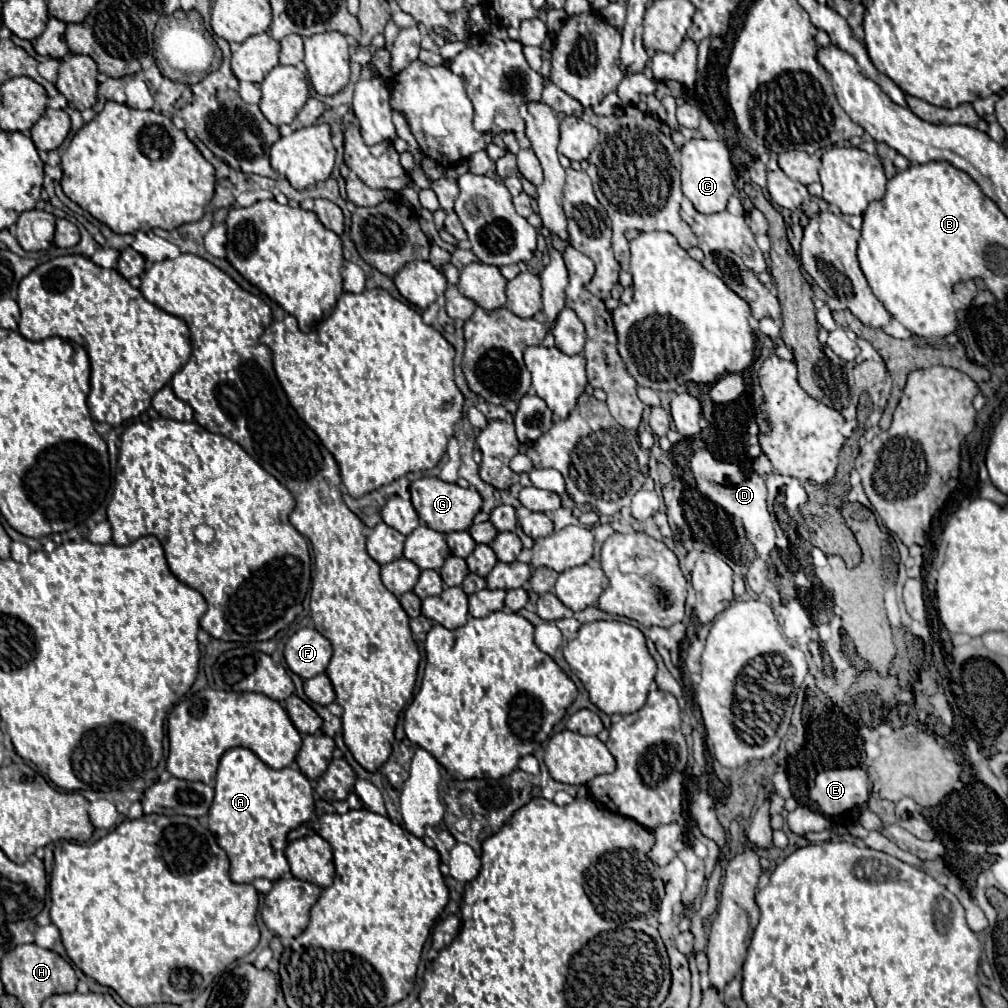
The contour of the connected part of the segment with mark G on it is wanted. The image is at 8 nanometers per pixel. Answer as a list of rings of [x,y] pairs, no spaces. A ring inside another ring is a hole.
[[[419,478],[415,482],[411,482],[409,486],[411,492],[411,502],[419,514],[419,518],[431,526],[437,532],[449,534],[455,530],[467,530],[475,518],[475,514],[481,510],[481,496],[477,490],[473,488],[461,488],[457,484],[449,484],[443,482],[439,478]]]

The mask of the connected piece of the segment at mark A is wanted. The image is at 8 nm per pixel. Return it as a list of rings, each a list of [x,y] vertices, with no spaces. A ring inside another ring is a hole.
[[[231,748],[221,756],[215,798],[209,808],[209,830],[231,862],[231,880],[245,884],[255,878],[279,880],[289,872],[283,854],[287,834],[313,814],[315,800],[307,776],[297,768],[273,770],[249,748]]]

